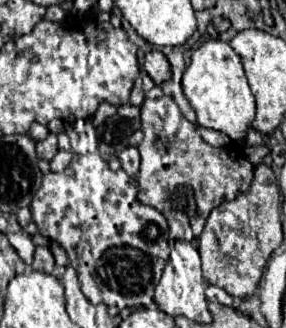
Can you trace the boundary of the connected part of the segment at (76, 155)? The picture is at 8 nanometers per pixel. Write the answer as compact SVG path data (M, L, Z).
M77 120L75 124L67 124L67 134L69 134L69 138L71 138L71 152L73 152L73 160L71 160L71 164L67 166L67 170L65 172L61 172L61 174L55 174L55 172L49 172L49 174L45 174L43 176L43 184L41 184L41 188L39 188L39 192L35 194L35 198L33 198L33 202L31 202L31 214L33 214L33 222L37 224L37 228L39 228L39 234L41 236L45 236L45 238L49 238L49 240L53 240L53 242L57 242L57 244L61 244L63 248L65 248L65 252L67 252L67 256L69 256L69 264L75 268L75 264L77 264L77 276L79 276L79 282L81 282L81 290L83 290L83 294L87 296L87 300L91 302L91 304L107 304L107 306L117 306L119 310L123 310L123 308L153 308L153 292L155 292L155 286L159 284L159 278L161 278L161 274L163 274L163 268L165 268L165 264L167 264L167 260L169 260L169 226L167 226L167 220L165 220L165 216L161 214L161 212L157 212L155 208L151 208L151 206L145 206L145 204L141 204L139 202L139 198L137 198L137 182L135 182L135 178L131 178L131 176L127 176L123 170L117 170L117 172L111 172L109 170L109 164L99 156L99 152L97 152L97 134L95 134L95 128L93 128L93 124L89 122L89 120Z

